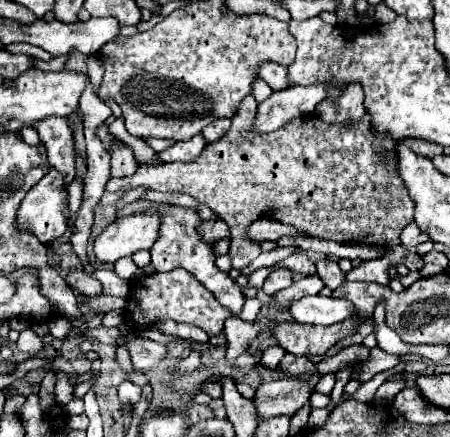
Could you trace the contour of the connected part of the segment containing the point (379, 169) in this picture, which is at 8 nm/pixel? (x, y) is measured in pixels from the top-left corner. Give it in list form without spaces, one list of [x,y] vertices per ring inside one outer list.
[[[248,96],[232,118],[232,128],[228,130],[228,134],[214,144],[206,144],[202,154],[196,156],[192,162],[140,166],[136,174],[128,178],[110,178],[106,190],[118,192],[130,188],[148,188],[158,192],[184,192],[194,196],[198,202],[210,206],[220,218],[224,218],[228,226],[232,226],[236,238],[231,239],[228,254],[232,260],[232,268],[236,270],[242,270],[262,252],[260,245],[246,236],[248,224],[262,216],[280,220],[282,224],[294,226],[302,234],[324,240],[368,246],[374,244],[378,248],[392,248],[400,244],[402,230],[414,218],[414,200],[410,198],[398,174],[398,142],[394,142],[384,132],[372,130],[368,114],[352,124],[326,124],[316,116],[294,118],[292,122],[286,122],[280,130],[254,134],[250,130],[254,124],[254,108],[256,100]]]

